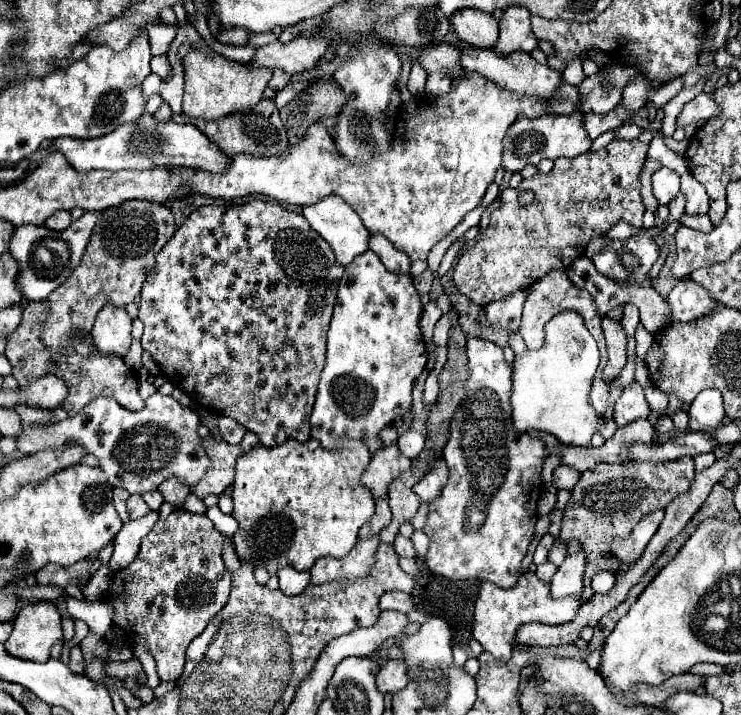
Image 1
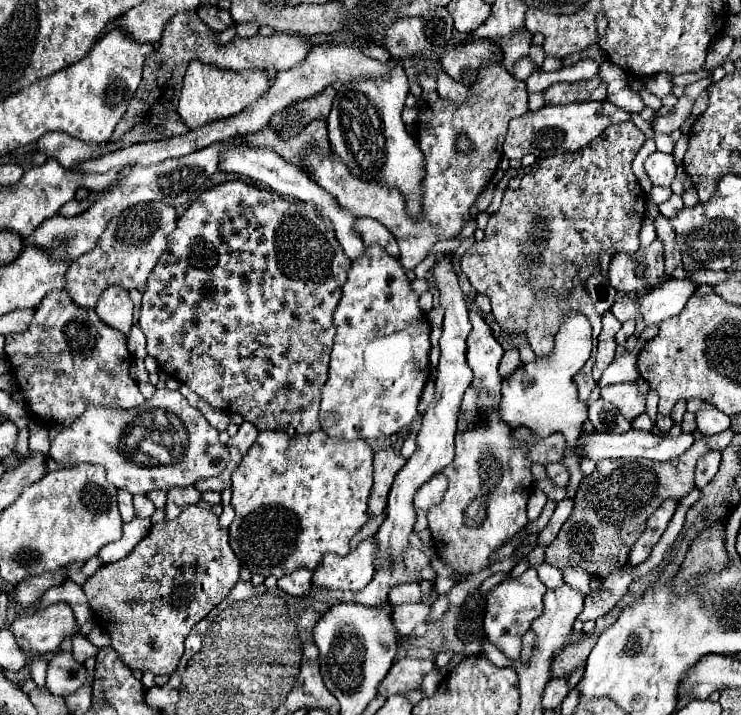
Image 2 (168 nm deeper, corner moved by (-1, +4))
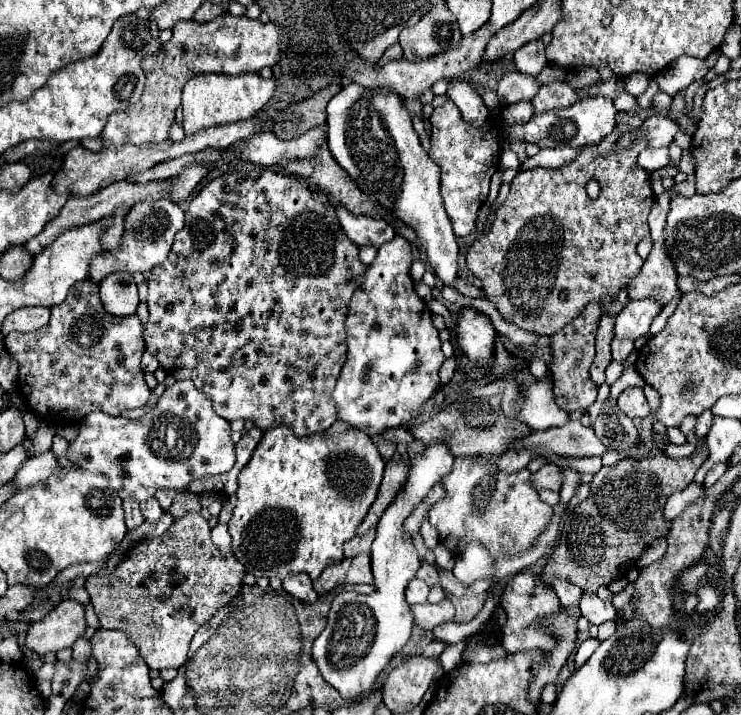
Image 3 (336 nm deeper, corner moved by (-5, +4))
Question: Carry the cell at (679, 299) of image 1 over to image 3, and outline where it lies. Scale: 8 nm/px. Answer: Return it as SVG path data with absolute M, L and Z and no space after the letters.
M650 299L630 301L616 317L614 335L618 339L636 339L648 333L652 319L662 311L662 307L664 305L658 305L658 301Z

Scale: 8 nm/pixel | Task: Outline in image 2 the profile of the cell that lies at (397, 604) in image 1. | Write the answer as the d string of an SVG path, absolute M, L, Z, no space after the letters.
M402 583L396 585L390 595L388 601L392 605L402 605L402 603L418 603L420 601L420 585L418 583Z

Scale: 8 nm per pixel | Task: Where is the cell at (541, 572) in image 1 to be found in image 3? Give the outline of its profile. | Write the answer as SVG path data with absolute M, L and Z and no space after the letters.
M554 577L554 581L550 581L552 589L556 591L560 603L564 607L570 607L570 605L578 605L580 603L580 597L582 597L582 589L578 589L576 585L570 585L568 581L562 581L558 577Z

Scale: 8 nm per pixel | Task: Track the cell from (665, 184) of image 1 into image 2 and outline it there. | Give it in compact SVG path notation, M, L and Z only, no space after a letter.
M654 151L644 161L644 169L654 185L670 185L674 175L676 175L676 165L674 165L672 155L666 155L660 151Z

